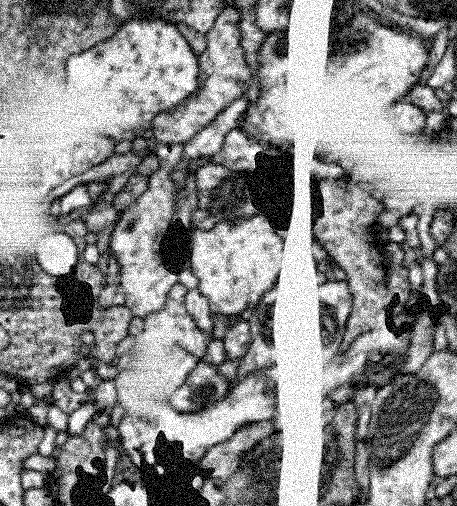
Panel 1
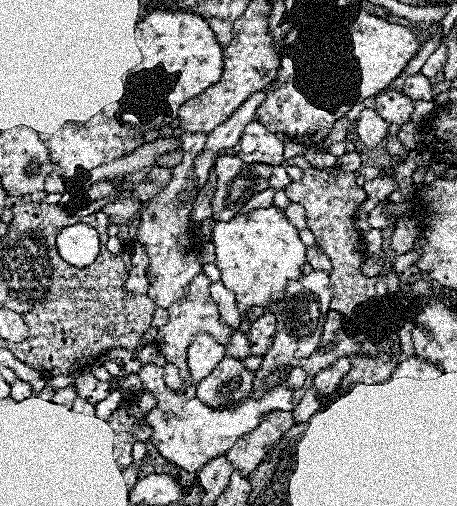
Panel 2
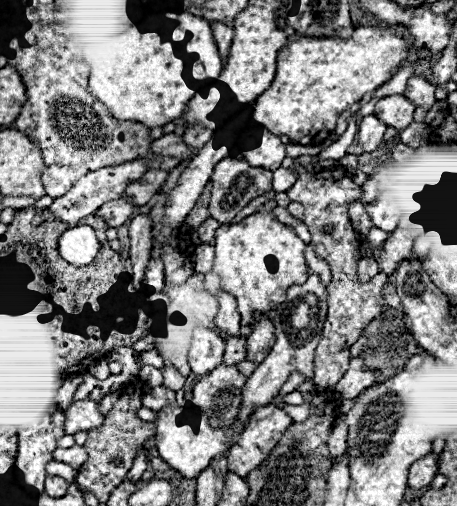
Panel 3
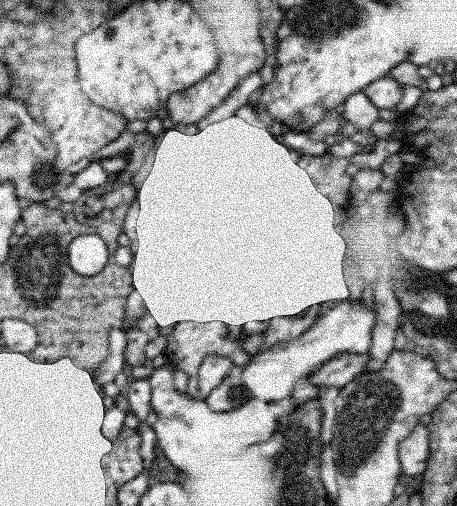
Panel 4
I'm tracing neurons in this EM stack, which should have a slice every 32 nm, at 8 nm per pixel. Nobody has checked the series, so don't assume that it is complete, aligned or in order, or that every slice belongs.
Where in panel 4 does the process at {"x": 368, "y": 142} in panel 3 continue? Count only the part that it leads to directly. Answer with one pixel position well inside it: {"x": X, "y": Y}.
{"x": 360, "y": 110}

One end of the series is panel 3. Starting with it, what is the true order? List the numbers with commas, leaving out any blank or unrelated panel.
3, 2, 1, 4

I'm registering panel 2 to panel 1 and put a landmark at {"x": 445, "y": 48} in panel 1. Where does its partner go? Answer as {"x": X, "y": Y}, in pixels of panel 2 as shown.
{"x": 442, "y": 36}

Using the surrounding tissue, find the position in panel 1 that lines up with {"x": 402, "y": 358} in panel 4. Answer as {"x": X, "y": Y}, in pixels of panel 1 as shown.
{"x": 442, "y": 361}

